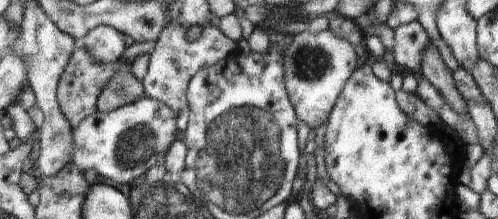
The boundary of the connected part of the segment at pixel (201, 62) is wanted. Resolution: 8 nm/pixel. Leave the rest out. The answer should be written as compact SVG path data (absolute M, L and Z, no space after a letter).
M168 22L150 53L147 73L141 81L146 97L155 98L170 107L173 115L179 117L180 127L183 131L187 127L189 117L189 107L187 107L187 97L185 97L189 81L193 79L193 75L199 69L211 67L211 65L223 61L231 51L236 50L235 41L225 37L218 27L212 25L202 27L201 36L197 41L189 41L185 33L187 33L187 30L183 25Z

